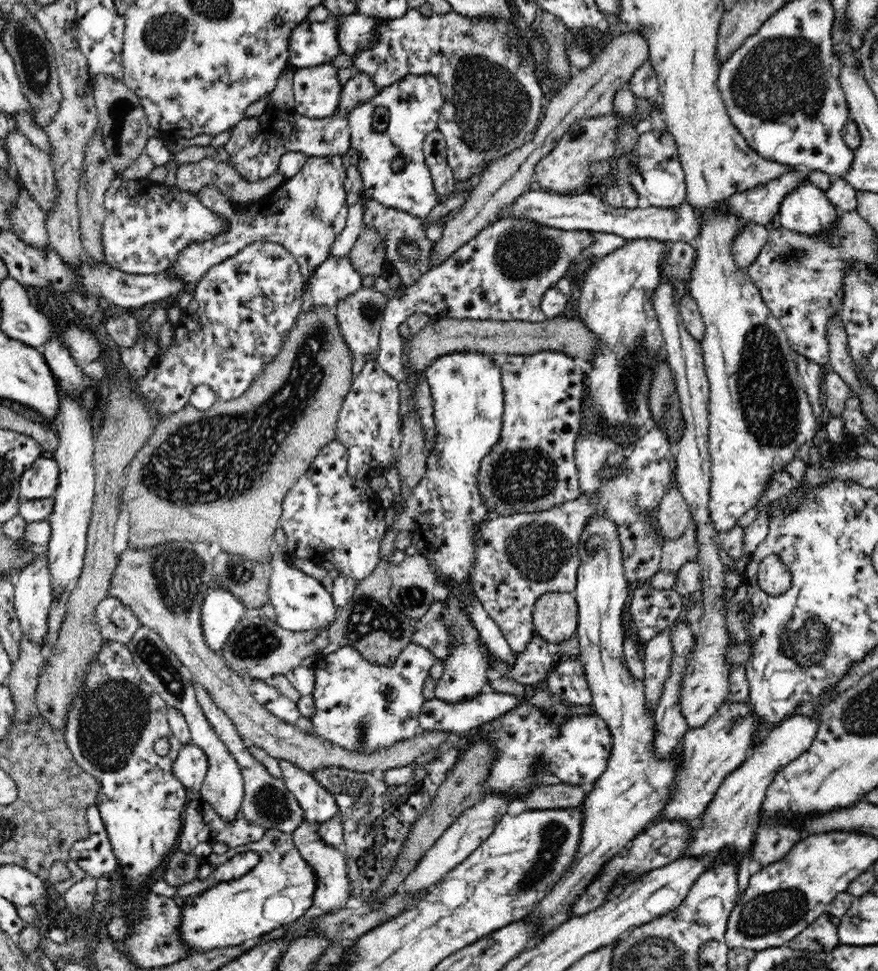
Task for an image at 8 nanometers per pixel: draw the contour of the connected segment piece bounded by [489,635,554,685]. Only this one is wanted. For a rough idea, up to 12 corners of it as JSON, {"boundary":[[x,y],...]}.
{"boundary":[[533,635],[506,665],[490,652],[489,668],[520,684],[547,680],[548,642]]}

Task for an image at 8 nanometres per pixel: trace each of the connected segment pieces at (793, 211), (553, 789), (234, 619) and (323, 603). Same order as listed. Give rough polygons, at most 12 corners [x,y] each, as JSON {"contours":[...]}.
{"contours":[[[806,179],[780,203],[776,224],[802,235],[831,231],[826,193]],[[560,782],[534,788],[526,810],[578,807],[582,785]],[[210,584],[201,606],[206,645],[222,655],[244,603]],[[270,556],[269,602],[289,631],[326,630],[338,607],[320,581]]]}

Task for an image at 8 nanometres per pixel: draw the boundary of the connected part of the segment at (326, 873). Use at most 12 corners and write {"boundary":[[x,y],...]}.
{"boundary":[[304,819],[291,835],[318,879],[313,906],[344,910],[352,897],[342,848]]}

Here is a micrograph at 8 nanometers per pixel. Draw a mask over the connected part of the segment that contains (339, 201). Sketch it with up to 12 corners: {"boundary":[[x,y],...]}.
{"boundary":[[342,156],[236,210],[216,185],[195,192],[227,220],[165,270],[189,290],[253,242],[281,244],[307,281],[347,225]]}

